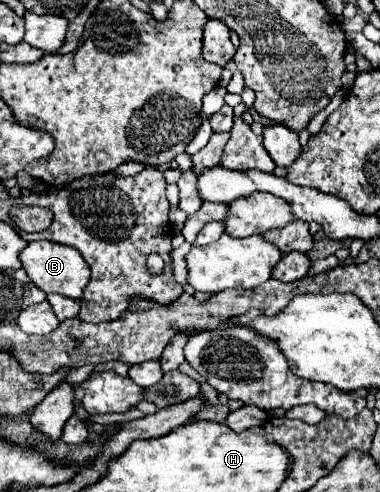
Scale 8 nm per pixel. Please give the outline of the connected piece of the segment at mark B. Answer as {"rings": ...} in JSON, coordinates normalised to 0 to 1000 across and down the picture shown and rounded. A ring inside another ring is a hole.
{"rings":[[[118,488],[113,492],[76,492],[66,500],[66,508],[55,512],[55,533],[61,533],[61,545],[66,545],[71,561],[118,598],[139,598],[145,593],[145,598],[182,602],[182,606],[213,606],[218,585],[234,573],[234,537],[187,500],[166,500],[166,496],[145,496],[145,492],[118,492]]]}

